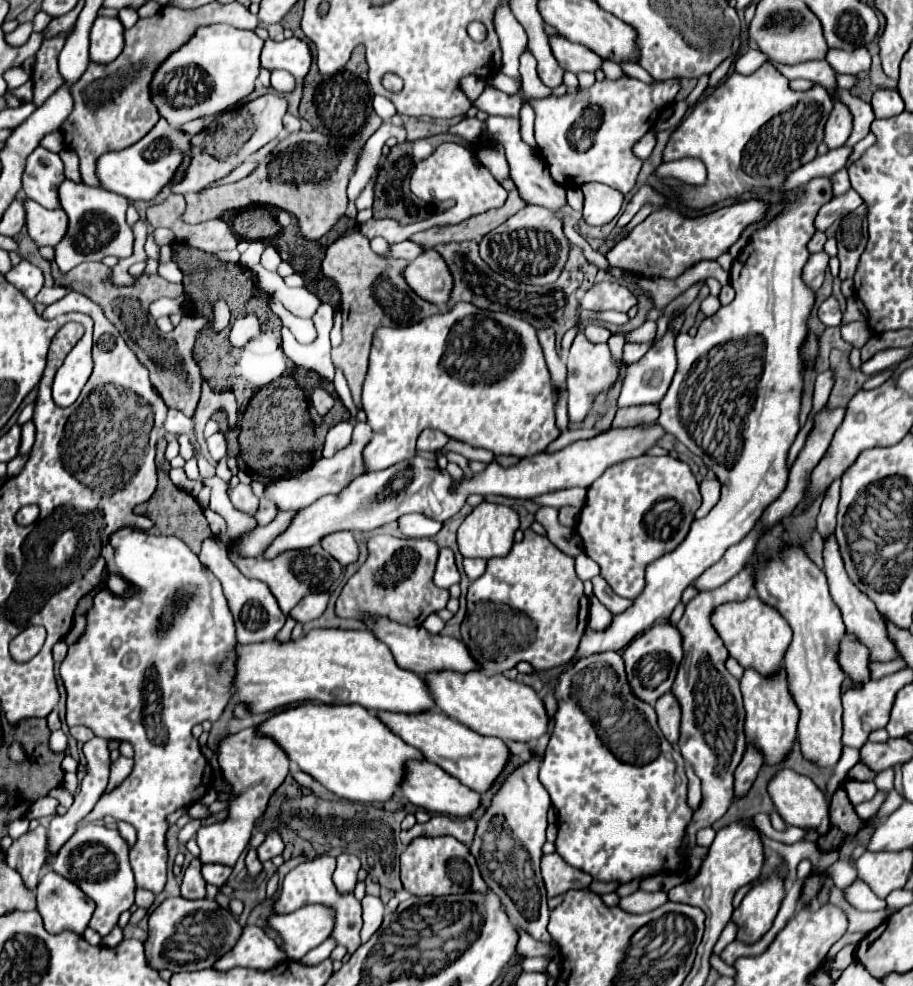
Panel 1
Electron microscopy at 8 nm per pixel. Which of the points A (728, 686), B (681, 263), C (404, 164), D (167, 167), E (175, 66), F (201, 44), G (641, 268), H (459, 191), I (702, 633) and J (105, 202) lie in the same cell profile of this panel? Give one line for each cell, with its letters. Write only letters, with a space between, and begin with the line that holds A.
A I
B G
C
D
E F
H
J

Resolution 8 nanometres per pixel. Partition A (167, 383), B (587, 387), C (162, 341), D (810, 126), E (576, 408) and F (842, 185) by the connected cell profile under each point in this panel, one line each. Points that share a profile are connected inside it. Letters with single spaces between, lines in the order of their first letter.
A C
B E
D
F

